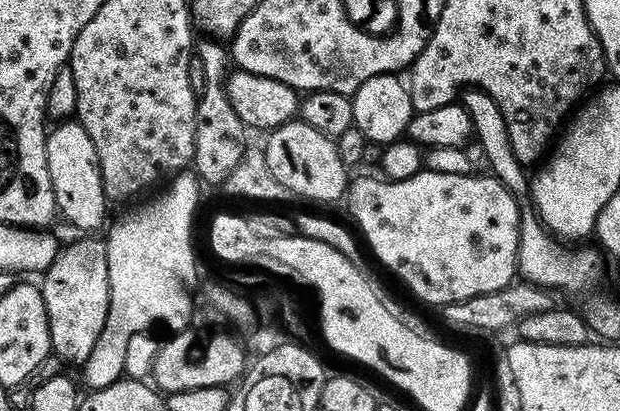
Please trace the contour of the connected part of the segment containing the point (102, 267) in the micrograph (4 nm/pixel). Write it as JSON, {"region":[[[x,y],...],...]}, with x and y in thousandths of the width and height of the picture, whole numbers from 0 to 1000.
{"region":[[[134,572],[129,586],[121,586],[115,599],[108,599],[97,608],[94,623],[89,625],[89,635],[84,645],[73,657],[66,674],[66,701],[69,708],[69,735],[73,737],[73,757],[76,759],[76,774],[79,776],[79,815],[82,818],[82,844],[87,866],[95,866],[102,878],[123,878],[123,883],[137,881],[144,873],[145,849],[150,844],[152,835],[156,832],[156,820],[163,813],[171,781],[173,749],[177,737],[177,698],[173,693],[173,681],[176,679],[176,642],[171,640],[171,584],[161,582],[160,586],[153,579],[153,572]]]}

